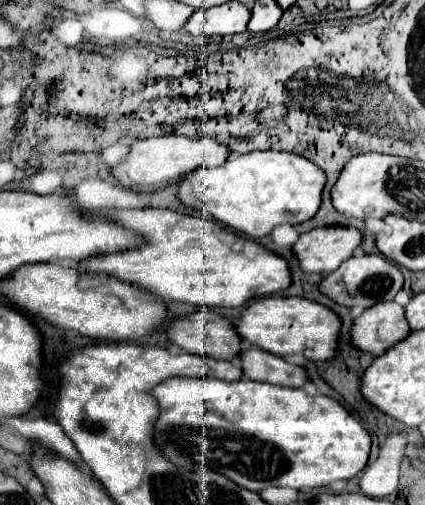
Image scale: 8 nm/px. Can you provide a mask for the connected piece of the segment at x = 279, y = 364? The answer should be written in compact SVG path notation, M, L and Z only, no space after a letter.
M249 348L241 352L245 378L257 382L269 382L275 386L301 388L311 382L309 372L301 366L295 366L275 354L269 354L261 348Z

